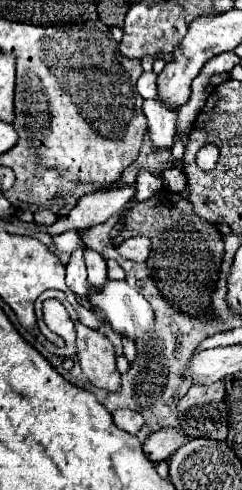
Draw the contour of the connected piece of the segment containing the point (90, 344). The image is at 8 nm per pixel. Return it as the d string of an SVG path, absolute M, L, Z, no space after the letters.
M47 290L47 292L43 292L39 298L37 298L37 302L35 302L35 314L37 314L37 326L39 326L39 330L41 330L41 334L49 340L49 342L53 342L55 346L65 346L65 340L61 338L61 336L57 336L57 334L53 334L45 324L43 324L43 318L41 318L42 313L42 305L43 300L47 300L47 298L57 298L65 308L69 314L71 314L71 320L75 322L75 332L77 332L77 358L79 358L79 364L81 364L81 370L83 370L83 374L87 376L87 380L93 384L93 386L97 386L97 388L105 388L105 390L117 390L119 388L119 372L117 372L117 368L115 368L115 348L113 348L113 344L99 332L99 330L93 330L93 328L87 328L87 326L83 326L81 322L79 322L77 314L75 314L75 310L73 306L67 301L66 295L63 292L59 292L59 290Z

